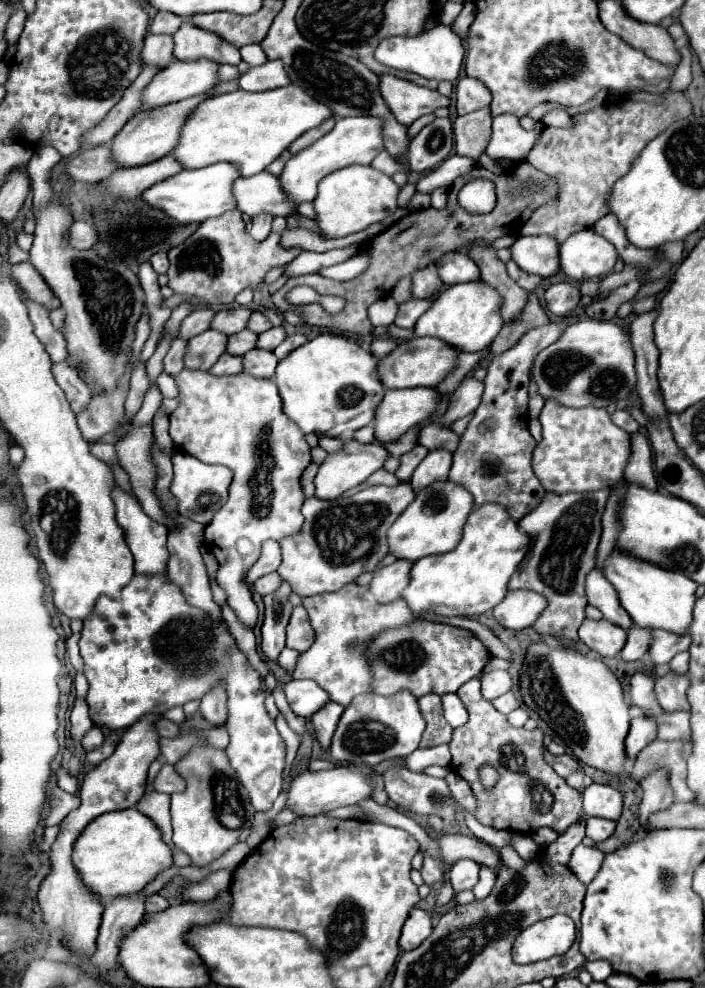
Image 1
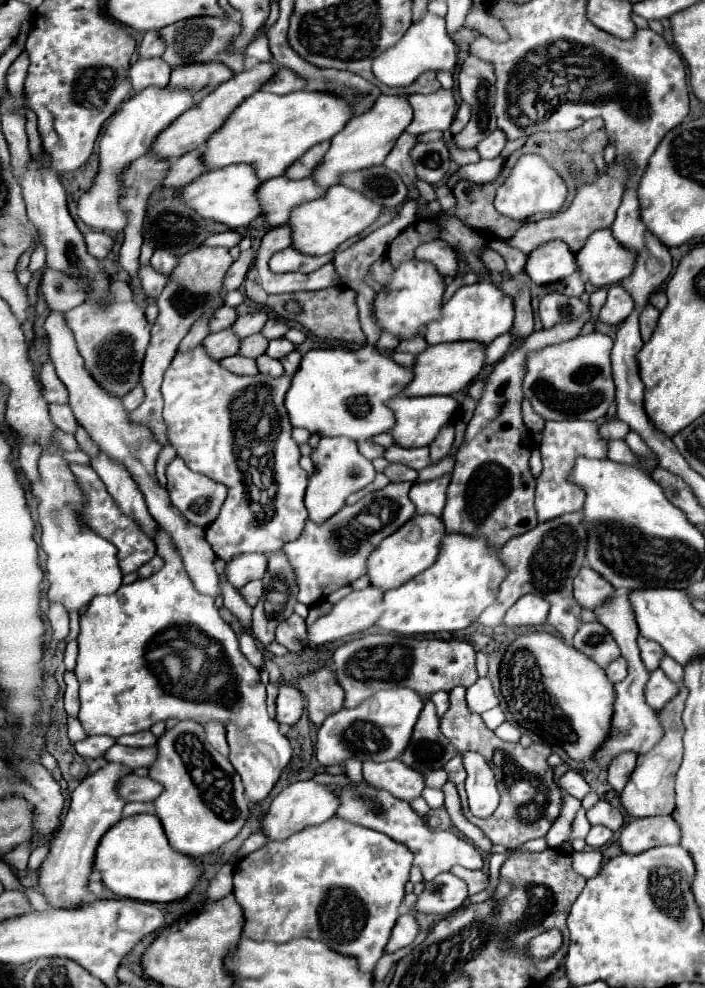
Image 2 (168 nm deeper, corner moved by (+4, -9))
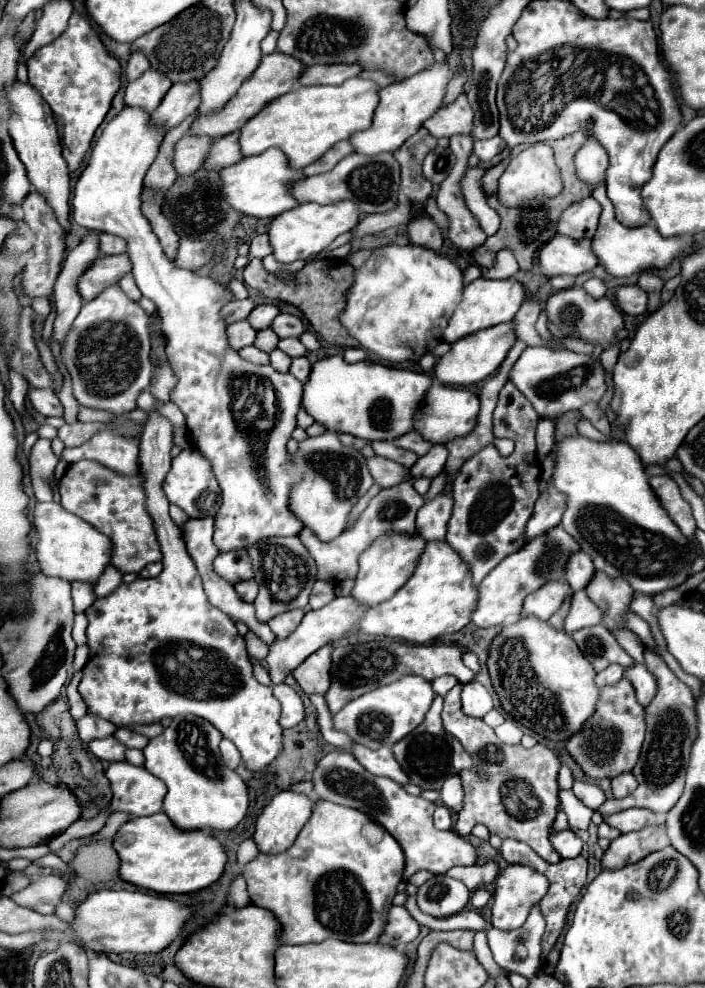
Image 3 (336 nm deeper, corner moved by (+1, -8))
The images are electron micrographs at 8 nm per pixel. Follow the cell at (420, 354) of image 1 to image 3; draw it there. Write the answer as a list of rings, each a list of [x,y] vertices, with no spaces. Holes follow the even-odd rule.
[[[501,323],[499,327],[491,327],[491,331],[477,331],[475,335],[467,335],[467,339],[459,339],[459,343],[453,343],[451,349],[439,357],[435,363],[433,379],[451,387],[469,387],[473,383],[479,383],[495,373],[513,343],[515,335],[511,323]]]

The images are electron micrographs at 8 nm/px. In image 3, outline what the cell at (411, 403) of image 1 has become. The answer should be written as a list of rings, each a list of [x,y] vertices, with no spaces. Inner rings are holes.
[[[433,383],[423,397],[419,411],[415,413],[415,431],[423,435],[429,443],[447,443],[459,435],[467,435],[473,429],[479,413],[479,399],[463,387],[447,387]]]

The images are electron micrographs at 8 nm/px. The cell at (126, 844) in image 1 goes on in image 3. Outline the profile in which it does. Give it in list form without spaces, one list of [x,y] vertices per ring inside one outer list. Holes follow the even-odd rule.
[[[165,813],[129,819],[119,827],[113,849],[121,859],[119,877],[135,887],[161,895],[193,893],[215,883],[225,867],[227,855],[217,839],[203,831],[179,831]]]

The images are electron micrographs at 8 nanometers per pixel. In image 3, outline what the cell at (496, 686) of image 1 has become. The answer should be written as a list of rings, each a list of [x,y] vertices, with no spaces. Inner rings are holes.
[[[477,681],[463,685],[461,699],[463,699],[463,711],[471,717],[483,717],[487,715],[487,711],[493,709],[493,699],[489,691]]]

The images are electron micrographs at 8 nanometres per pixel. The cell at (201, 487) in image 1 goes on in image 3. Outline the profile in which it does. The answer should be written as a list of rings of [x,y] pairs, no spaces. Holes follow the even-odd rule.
[[[195,447],[183,449],[171,463],[171,469],[163,483],[165,495],[169,503],[175,503],[181,507],[189,517],[213,517],[221,507],[221,489],[211,473],[211,465],[207,459],[201,457],[201,453]]]

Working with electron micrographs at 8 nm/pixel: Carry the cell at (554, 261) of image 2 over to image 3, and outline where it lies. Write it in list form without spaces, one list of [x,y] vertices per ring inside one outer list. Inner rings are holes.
[[[555,235],[539,251],[539,269],[551,279],[557,275],[581,275],[591,271],[597,265],[597,257],[591,249],[589,239],[569,239],[565,235]]]

